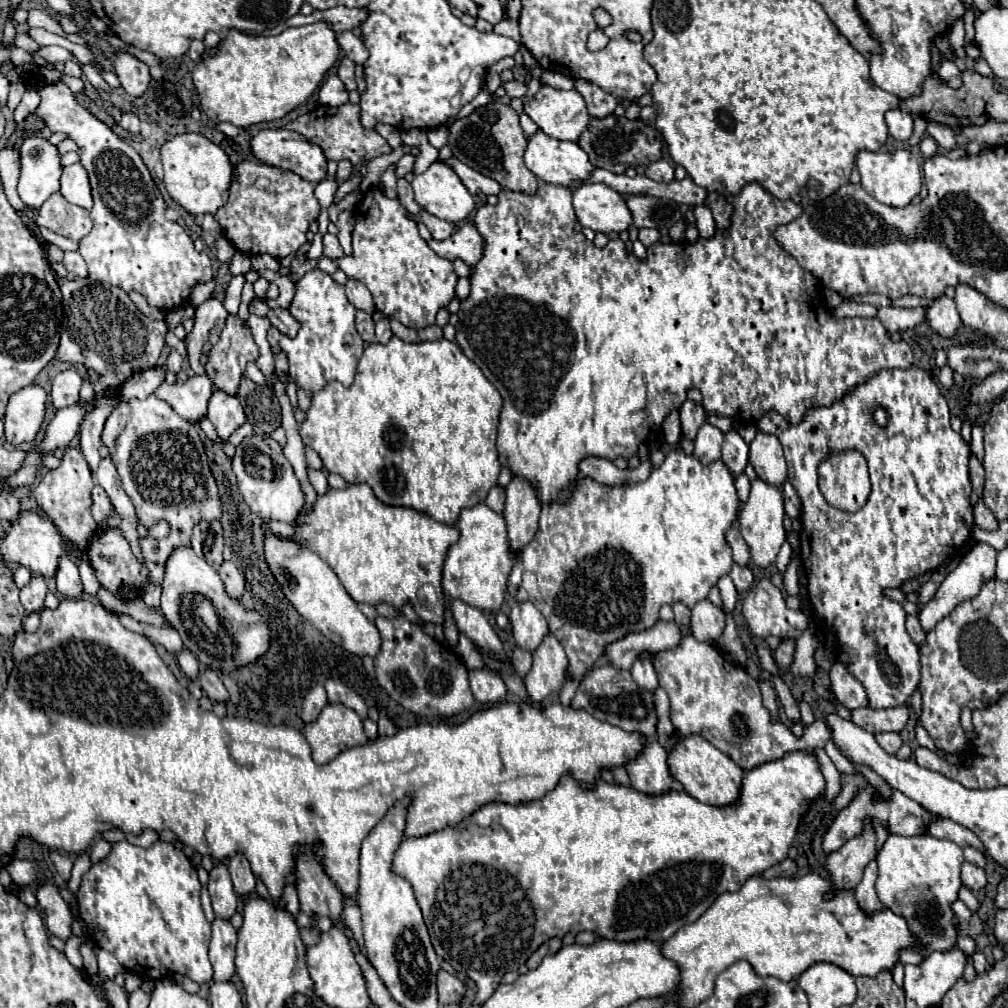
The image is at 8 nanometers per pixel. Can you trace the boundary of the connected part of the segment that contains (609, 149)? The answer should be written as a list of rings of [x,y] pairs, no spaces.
[[[606,116],[602,120],[592,118],[588,128],[582,132],[580,140],[578,140],[580,148],[588,154],[590,162],[596,168],[604,168],[616,174],[622,174],[626,168],[634,168],[634,166],[648,166],[652,162],[656,162],[662,154],[662,136],[660,132],[656,132],[650,124],[642,122],[642,120],[626,120],[626,118],[616,118],[616,116]]]

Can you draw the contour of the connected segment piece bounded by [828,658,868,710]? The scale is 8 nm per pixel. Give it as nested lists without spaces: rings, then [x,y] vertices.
[[[838,658],[828,670],[828,676],[832,682],[832,692],[844,708],[856,710],[868,706],[864,686],[860,684],[860,680],[856,680],[856,676],[852,676],[852,672],[848,672],[848,662],[842,662]]]

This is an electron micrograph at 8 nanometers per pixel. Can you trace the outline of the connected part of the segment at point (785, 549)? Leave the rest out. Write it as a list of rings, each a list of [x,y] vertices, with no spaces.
[[[785,540],[784,544],[779,550],[779,553],[775,561],[775,566],[780,573],[784,573],[784,571],[786,570],[786,567],[791,559],[791,554],[792,554],[792,548],[790,547],[789,542]]]

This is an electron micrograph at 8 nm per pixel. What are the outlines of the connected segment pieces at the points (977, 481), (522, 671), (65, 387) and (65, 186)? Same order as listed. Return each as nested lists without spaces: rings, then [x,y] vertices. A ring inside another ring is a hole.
[[[970,456],[970,480],[972,480],[972,496],[970,496],[970,504],[974,506],[978,502],[978,498],[982,496],[982,488],[984,488],[984,468],[978,462],[976,456]]]
[[[516,648],[514,654],[512,654],[512,658],[510,658],[510,664],[512,664],[516,676],[524,678],[530,672],[530,666],[532,666],[532,654],[526,652],[526,650],[522,650],[522,648]]]
[[[62,370],[52,378],[52,404],[56,409],[74,405],[79,401],[82,378],[76,370]]]
[[[72,164],[72,166],[64,168],[62,178],[60,178],[60,194],[76,206],[82,206],[86,210],[92,208],[90,180],[88,180],[88,172],[84,172],[82,164]]]

